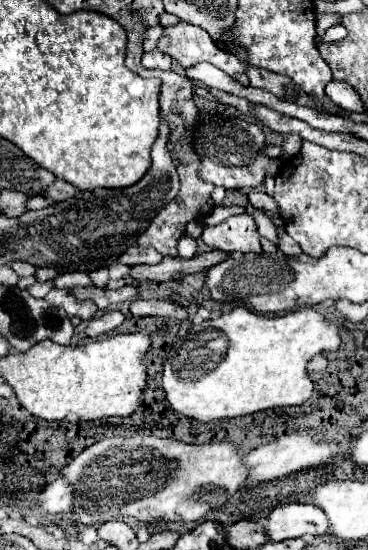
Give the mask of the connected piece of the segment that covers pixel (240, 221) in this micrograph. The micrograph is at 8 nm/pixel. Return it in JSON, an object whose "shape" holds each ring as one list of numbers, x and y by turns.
{"shape":[[234,215,220,225,202,231,206,245,220,249,224,253,260,253,260,235,252,215]]}

